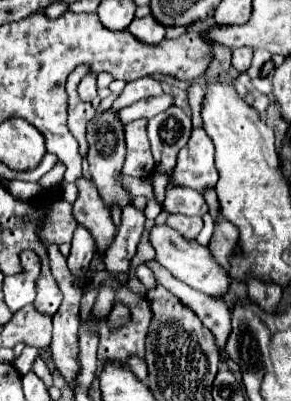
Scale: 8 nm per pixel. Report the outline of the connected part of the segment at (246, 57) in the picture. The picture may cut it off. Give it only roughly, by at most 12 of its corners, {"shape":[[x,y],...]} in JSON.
{"shape":[[253,49],[233,51],[233,67],[245,73],[251,65]]}

